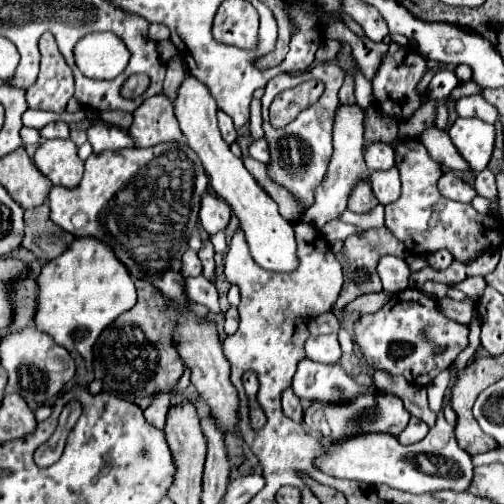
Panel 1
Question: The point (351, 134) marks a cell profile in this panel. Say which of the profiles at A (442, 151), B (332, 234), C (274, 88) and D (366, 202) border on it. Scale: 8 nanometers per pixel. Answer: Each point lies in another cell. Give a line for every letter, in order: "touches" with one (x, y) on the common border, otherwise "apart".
A: apart
B: touches (326, 223)
C: touches (330, 158)
D: touches (351, 191)

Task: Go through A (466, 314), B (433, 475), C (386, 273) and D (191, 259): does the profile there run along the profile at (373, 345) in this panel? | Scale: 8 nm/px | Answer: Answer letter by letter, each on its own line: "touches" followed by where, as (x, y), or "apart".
A: touches (449, 317)
B: touches (436, 375)
C: touches (399, 291)
D: apart

